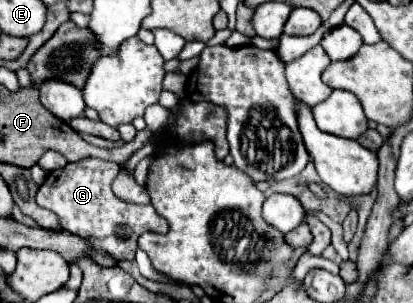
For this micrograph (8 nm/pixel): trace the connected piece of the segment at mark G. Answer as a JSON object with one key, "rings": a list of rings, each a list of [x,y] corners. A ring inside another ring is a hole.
{"rings":[[[85,158],[79,162],[69,162],[65,168],[53,170],[45,176],[45,182],[39,186],[37,204],[57,214],[59,224],[69,232],[77,232],[85,236],[89,244],[97,244],[97,248],[105,248],[117,260],[133,260],[137,250],[137,238],[143,232],[157,232],[165,234],[169,224],[163,216],[159,216],[153,204],[137,206],[119,200],[113,190],[111,182],[119,172],[119,164],[99,160],[99,158]]]}

